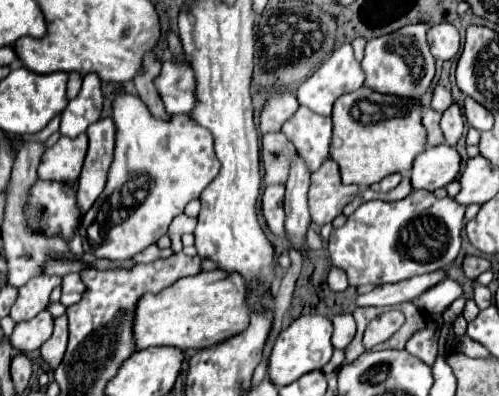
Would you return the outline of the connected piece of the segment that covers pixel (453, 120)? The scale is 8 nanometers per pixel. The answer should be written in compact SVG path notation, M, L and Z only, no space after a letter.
M453 104L447 112L443 112L441 116L441 132L445 136L445 144L449 146L455 146L463 134L463 114L461 114L461 108L457 104Z

